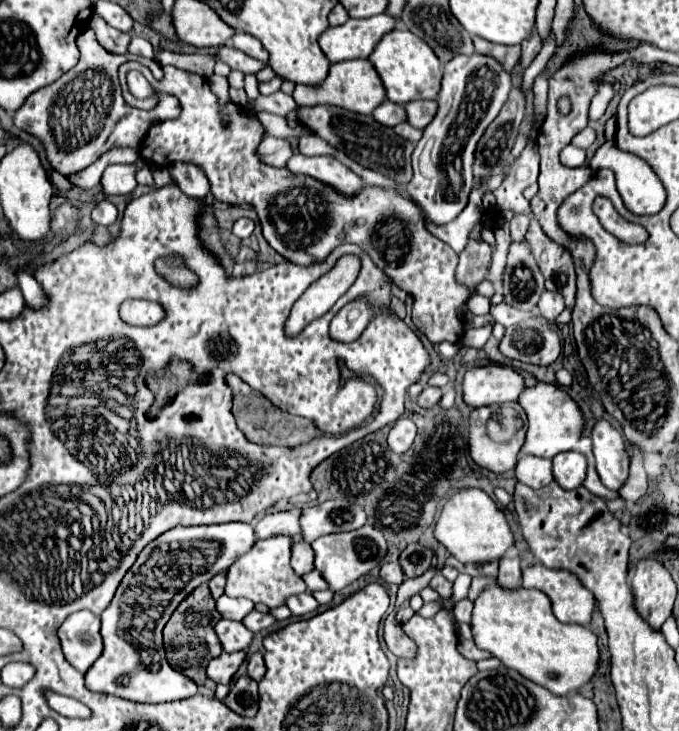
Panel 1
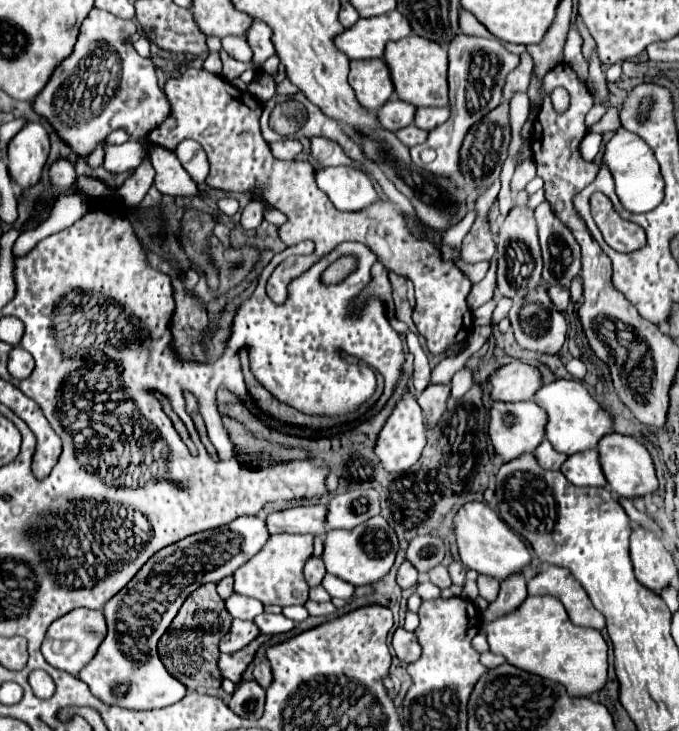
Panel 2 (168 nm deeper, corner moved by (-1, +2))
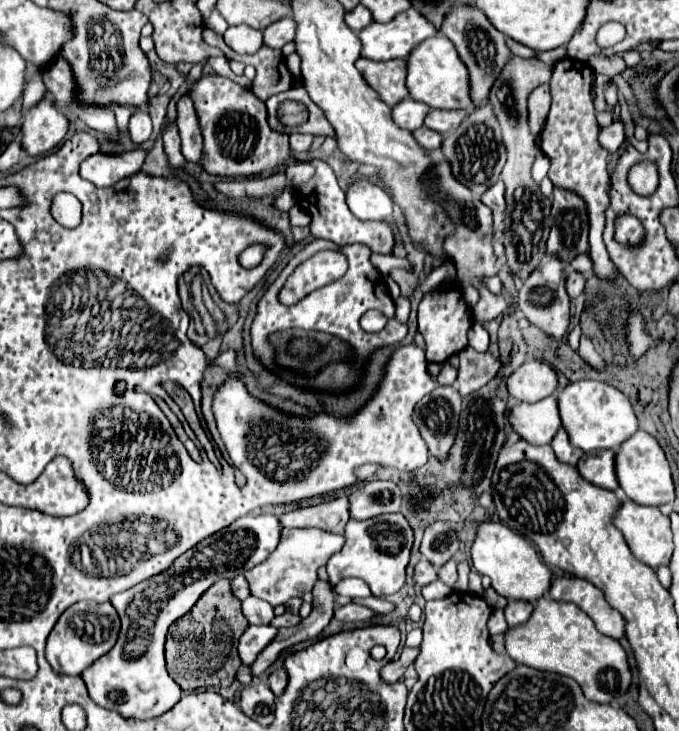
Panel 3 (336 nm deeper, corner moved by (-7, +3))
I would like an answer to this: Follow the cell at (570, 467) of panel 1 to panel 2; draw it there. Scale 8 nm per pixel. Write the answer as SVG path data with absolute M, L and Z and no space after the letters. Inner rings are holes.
M590 449L568 457L560 469L564 477L576 487L604 487L606 479L598 465L598 451Z

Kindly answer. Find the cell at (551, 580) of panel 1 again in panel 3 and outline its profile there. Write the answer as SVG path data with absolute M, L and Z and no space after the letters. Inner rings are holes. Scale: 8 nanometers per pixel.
M570 576L556 578L552 582L548 596L554 600L578 604L594 620L596 628L602 634L608 634L610 638L616 638L616 640L626 636L626 630L624 630L626 620L622 618L622 614L618 610L614 610L606 602L604 592L600 588L596 588L594 584L590 584L588 580L570 578Z

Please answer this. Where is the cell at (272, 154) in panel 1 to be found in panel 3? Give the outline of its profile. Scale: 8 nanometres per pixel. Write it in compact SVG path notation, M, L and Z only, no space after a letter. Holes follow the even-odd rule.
M290 134L290 148L296 152L308 152L312 146L312 136L310 134Z

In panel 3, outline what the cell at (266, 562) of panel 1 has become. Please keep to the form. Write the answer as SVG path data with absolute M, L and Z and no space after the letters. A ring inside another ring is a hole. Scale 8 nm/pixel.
M284 528L280 544L268 556L268 560L246 572L252 596L266 600L272 606L278 606L294 596L312 592L318 580L318 568L324 566L328 558L336 554L342 546L344 546L344 536L340 534L324 532L320 528Z

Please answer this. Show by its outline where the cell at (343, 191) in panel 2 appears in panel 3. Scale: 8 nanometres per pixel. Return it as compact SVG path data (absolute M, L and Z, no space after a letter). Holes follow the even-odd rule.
M366 178L348 182L346 204L360 220L388 220L394 208L388 192Z

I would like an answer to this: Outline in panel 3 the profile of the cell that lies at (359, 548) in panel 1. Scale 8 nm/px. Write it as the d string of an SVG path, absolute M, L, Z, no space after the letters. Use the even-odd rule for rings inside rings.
M380 514L368 520L350 520L346 524L346 544L340 552L336 552L328 564L328 576L332 588L350 576L362 578L374 596L390 596L396 594L406 582L406 566L410 562L410 550L414 542L414 532L404 518L404 514Z

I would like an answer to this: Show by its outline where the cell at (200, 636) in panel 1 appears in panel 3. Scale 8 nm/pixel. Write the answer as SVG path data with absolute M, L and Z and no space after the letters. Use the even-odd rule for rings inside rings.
M218 580L200 600L192 606L192 612L186 612L172 628L168 628L166 636L166 668L172 678L176 678L176 684L182 688L182 692L192 692L192 690L202 690L202 688L228 688L236 680L236 672L242 666L240 656L236 652L236 644L244 630L250 626L248 620L242 614L240 600L232 594L230 582L228 580Z

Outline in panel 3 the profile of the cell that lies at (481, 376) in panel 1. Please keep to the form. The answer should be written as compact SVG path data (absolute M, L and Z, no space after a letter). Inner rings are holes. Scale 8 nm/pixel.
M530 360L522 364L508 378L508 392L520 402L538 402L558 388L558 376L554 368L540 360Z

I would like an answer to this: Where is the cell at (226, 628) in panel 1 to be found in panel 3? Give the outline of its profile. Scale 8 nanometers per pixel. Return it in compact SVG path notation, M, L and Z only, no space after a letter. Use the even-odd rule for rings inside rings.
M250 626L248 632L242 634L240 646L238 646L242 664L250 666L256 660L256 656L274 640L276 634L278 630L274 626Z

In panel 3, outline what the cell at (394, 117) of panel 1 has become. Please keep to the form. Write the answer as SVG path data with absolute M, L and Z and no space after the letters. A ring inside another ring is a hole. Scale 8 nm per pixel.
M404 98L400 104L396 104L392 108L392 116L394 116L394 122L400 126L400 128L406 128L406 130L416 130L424 124L424 118L428 114L430 106L422 104L422 102L416 102L412 98Z

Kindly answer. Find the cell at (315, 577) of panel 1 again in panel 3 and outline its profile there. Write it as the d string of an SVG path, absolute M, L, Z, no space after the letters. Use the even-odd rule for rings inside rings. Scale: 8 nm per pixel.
M346 578L336 586L336 592L340 596L350 596L350 598L368 598L372 596L370 588L360 580L360 578Z

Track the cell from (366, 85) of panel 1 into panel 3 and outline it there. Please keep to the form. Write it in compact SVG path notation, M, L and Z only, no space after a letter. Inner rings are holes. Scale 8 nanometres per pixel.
M360 58L356 68L364 76L370 88L374 88L380 98L388 106L396 106L400 100L408 96L406 90L406 60L388 60L374 62L368 58Z

